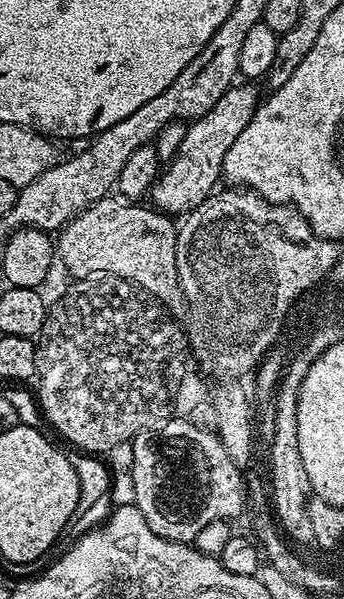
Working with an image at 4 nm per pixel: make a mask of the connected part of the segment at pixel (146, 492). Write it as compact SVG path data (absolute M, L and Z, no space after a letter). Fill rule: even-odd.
M170 417L164 423L147 431L140 431L131 442L133 444L133 476L135 477L135 506L143 513L145 523L151 525L151 529L159 537L170 539L176 543L192 544L193 539L199 533L199 529L203 529L206 525L211 525L211 521L233 521L233 518L240 513L245 507L245 483L241 480L243 475L242 468L235 465L235 461L231 461L231 457L227 457L227 449L223 449L221 440L217 438L212 431L204 431L203 429L195 429L195 425L189 423L188 418Z

